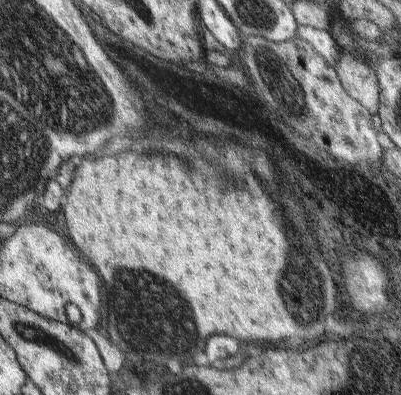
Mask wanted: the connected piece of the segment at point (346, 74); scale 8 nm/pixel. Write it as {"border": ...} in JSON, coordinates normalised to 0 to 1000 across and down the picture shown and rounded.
{"border":[[[848,129],[838,152],[830,152],[830,175],[845,195],[865,235],[875,241],[888,258],[900,261],[928,289],[938,289],[945,276],[945,203],[935,195],[935,177],[913,154],[900,154],[885,139],[868,129]]]}

